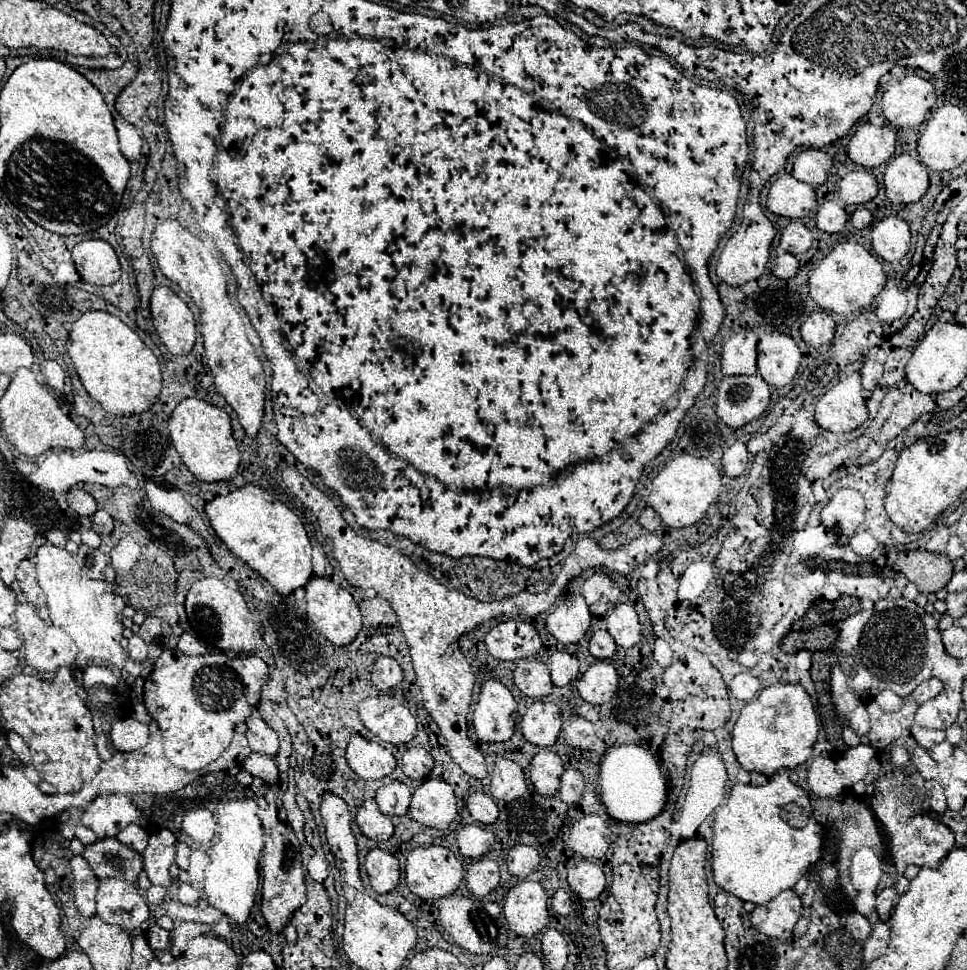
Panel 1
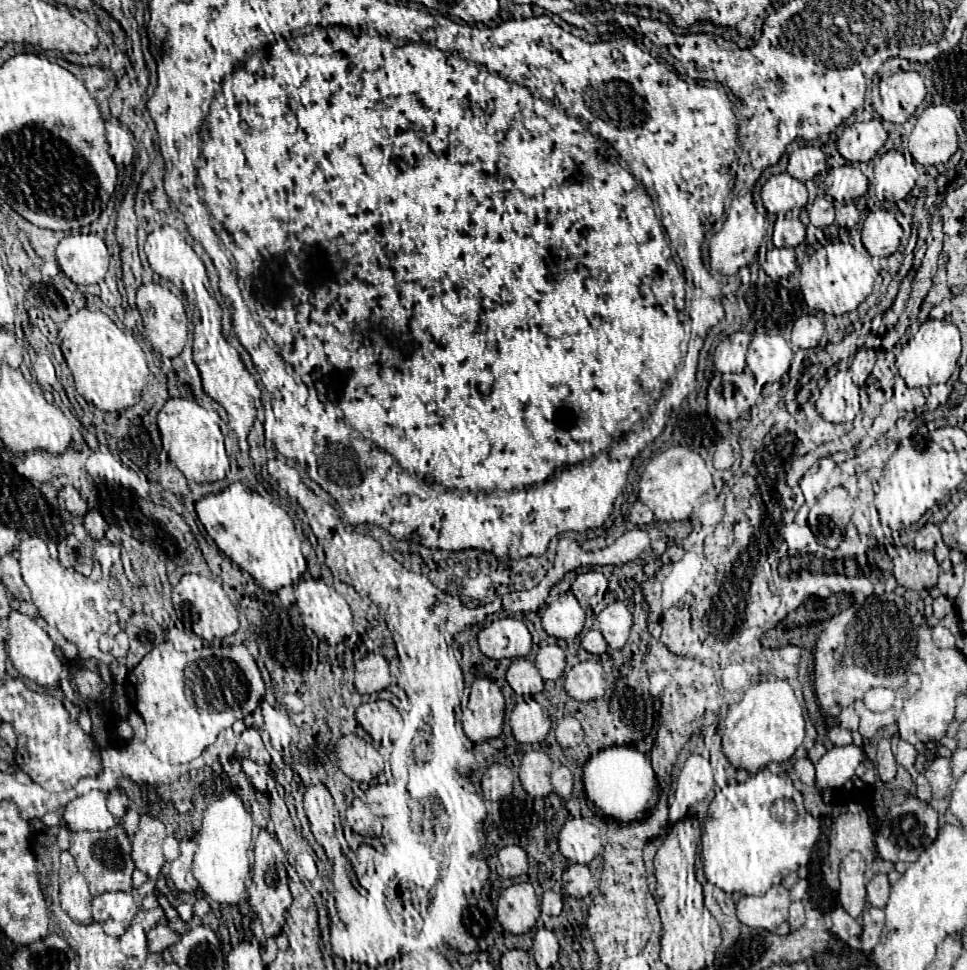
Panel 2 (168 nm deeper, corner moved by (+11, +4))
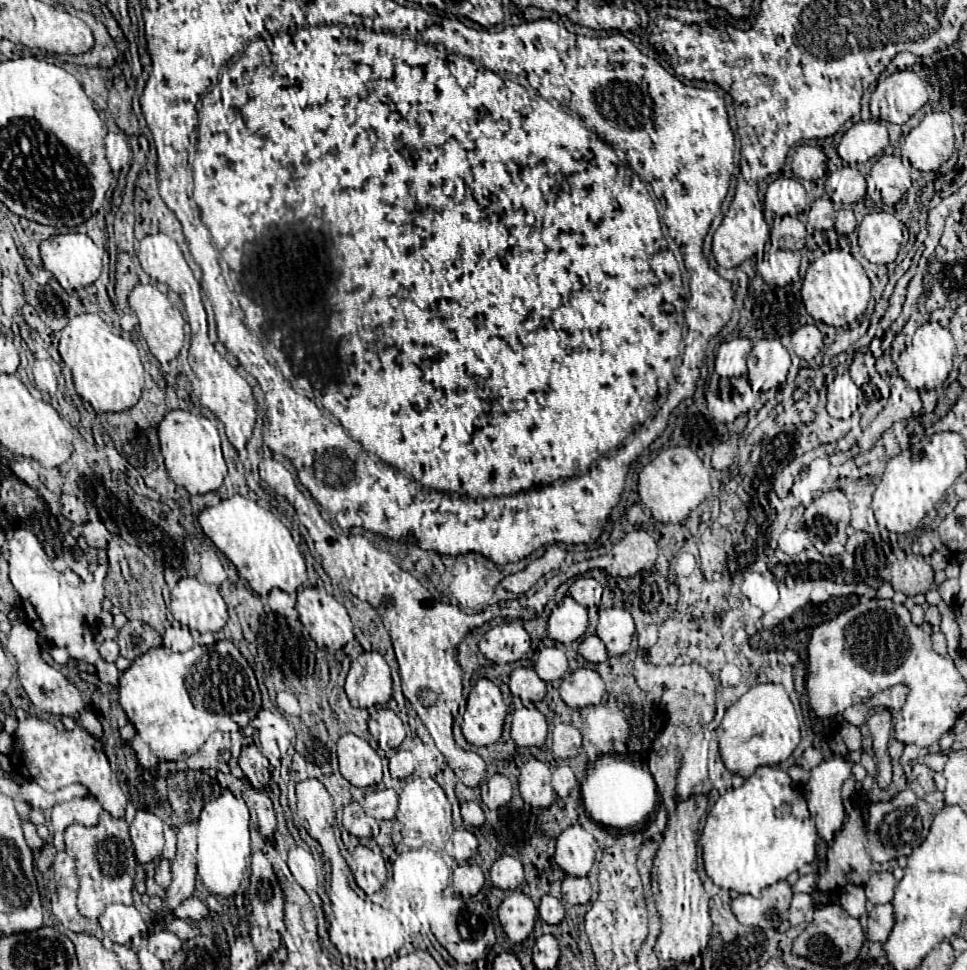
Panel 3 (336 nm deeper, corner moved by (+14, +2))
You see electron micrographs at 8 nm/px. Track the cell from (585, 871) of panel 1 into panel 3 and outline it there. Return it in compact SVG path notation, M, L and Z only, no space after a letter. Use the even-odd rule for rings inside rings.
M565 877L563 901L571 905L585 905L591 899L591 885L587 877Z

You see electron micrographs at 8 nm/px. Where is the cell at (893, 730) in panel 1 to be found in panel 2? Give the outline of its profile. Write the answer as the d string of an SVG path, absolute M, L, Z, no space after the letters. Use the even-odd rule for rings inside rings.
M856 701L854 709L860 715L860 735L864 739L872 739L880 729L884 729L896 721L894 713L872 713L866 709L866 705L862 701Z

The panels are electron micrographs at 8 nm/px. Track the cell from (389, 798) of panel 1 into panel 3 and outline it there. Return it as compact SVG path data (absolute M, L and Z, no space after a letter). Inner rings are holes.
M393 789L373 791L365 795L363 809L369 817L381 821L381 819L393 819L397 813L397 793Z

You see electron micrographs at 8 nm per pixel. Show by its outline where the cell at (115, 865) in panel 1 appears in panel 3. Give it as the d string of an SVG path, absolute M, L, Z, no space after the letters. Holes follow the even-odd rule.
M101 811L99 823L93 827L69 825L65 829L65 851L75 857L77 877L81 881L77 895L77 909L83 917L97 923L99 915L111 903L133 903L133 879L135 879L135 849L129 837L129 825L125 819L115 819L107 811Z

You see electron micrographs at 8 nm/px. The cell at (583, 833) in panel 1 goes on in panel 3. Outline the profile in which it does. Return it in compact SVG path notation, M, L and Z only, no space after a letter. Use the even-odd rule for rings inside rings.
M571 825L557 839L555 861L569 877L587 877L597 853L595 837L581 825Z

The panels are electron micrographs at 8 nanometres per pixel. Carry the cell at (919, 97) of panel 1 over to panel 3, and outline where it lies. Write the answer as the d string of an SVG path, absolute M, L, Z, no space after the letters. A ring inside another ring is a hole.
M895 71L881 79L871 95L875 119L903 125L927 103L927 89L913 71Z

